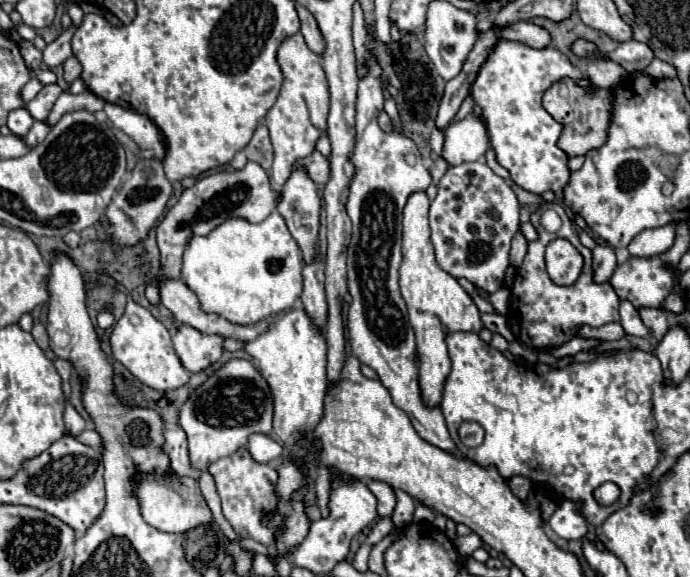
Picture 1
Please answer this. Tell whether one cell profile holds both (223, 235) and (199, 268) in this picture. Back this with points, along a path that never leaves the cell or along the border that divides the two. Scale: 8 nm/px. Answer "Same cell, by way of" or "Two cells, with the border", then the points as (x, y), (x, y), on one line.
Same cell, by way of (211, 251)

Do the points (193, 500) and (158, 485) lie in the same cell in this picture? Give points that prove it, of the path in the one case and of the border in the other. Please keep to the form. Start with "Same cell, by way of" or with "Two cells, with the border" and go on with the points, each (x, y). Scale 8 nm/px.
Same cell, by way of (184, 493)

